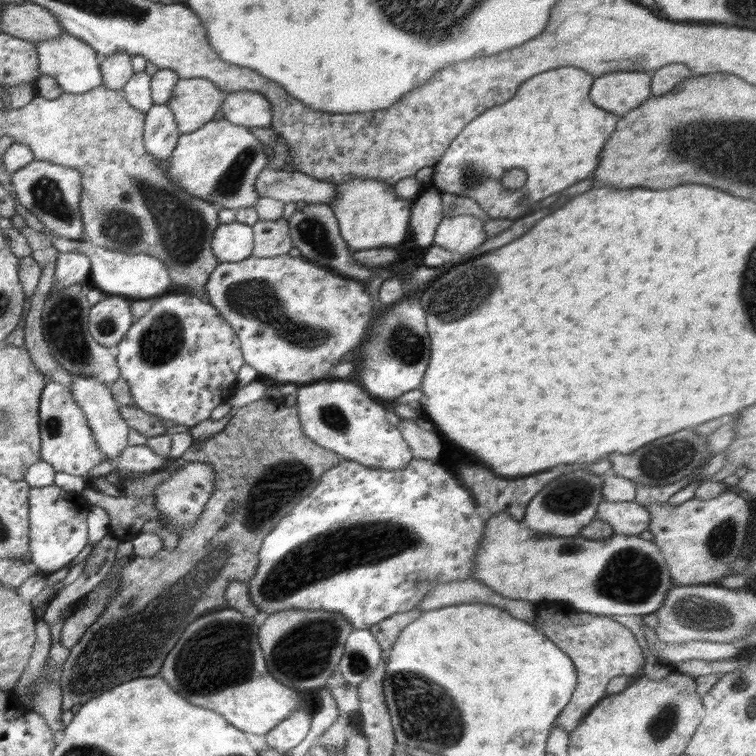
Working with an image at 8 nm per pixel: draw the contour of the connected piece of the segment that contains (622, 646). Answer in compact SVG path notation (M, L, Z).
M546 601L540 602L534 620L536 622L532 624L536 624L535 628L572 659L578 677L570 702L558 714L554 728L574 731L599 699L605 697L606 688L612 678L636 674L644 666L642 648L634 633L611 617L580 612L570 604L560 601Z

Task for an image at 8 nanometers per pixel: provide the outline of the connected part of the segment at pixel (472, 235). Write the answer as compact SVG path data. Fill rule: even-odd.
M472 215L442 218L432 245L456 254L469 254L489 239L484 231L484 224L482 219Z

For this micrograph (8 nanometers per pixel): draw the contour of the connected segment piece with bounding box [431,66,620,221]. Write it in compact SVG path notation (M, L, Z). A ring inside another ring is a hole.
M562 66L528 78L518 86L516 94L508 102L478 114L450 142L442 158L433 166L431 184L441 193L462 195L475 200L486 211L489 219L505 218L516 221L533 213L534 208L539 209L540 200L589 178L592 170L596 170L596 166L600 164L600 152L606 140L614 134L616 124L620 122L620 115L612 114L591 102L589 90L594 79L584 69L574 66ZM510 168L524 168L528 174L528 182L514 192L504 190L498 182ZM524 196L528 196L530 200L526 206L520 206L518 200Z

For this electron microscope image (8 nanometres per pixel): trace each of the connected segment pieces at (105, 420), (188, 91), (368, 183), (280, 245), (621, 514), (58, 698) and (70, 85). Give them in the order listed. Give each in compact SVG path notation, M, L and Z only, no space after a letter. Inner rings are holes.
M75 376L72 377L72 381L71 392L74 400L78 403L78 408L82 409L82 413L86 415L86 421L92 429L92 435L94 435L98 447L110 462L116 461L122 450L127 448L127 436L131 429L126 425L126 419L118 411L120 404L112 397L111 389L96 378Z
M178 79L167 106L174 114L179 134L198 130L219 117L221 102L226 95L227 93L221 91L210 79Z
M352 178L344 184L337 184L336 198L330 202L334 216L338 221L340 236L349 248L363 251L368 249L396 248L402 244L408 232L409 220L414 199L400 198L395 193L395 186L372 180L372 178Z
M258 219L258 222L251 227L254 236L251 256L256 256L256 258L272 258L288 254L292 250L293 242L286 219Z
M604 500L598 506L594 517L610 524L614 534L638 535L647 530L650 524L650 511L635 500L632 502Z
M43 618L37 620L35 632L37 636L36 642L32 653L30 653L30 659L26 663L26 668L24 668L24 673L18 679L16 687L14 687L14 692L18 695L18 699L26 696L26 704L30 706L30 710L38 712L46 720L48 728L52 730L55 735L55 741L57 741L65 729L62 723L62 686L60 686L63 665L60 665L60 667L48 667L46 665L48 664L48 658L50 658L50 648L52 648L52 627L48 625L48 622L44 621ZM26 690L30 690L30 695L26 695Z
M64 31L54 38L36 42L35 46L36 52L38 52L38 66L41 74L54 78L65 93L80 94L103 86L100 58L94 52L94 48L91 48L82 39Z

